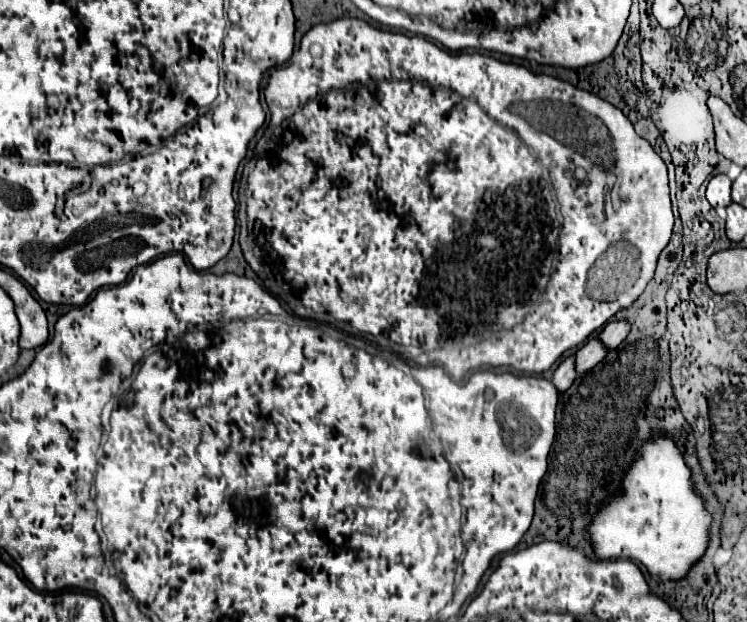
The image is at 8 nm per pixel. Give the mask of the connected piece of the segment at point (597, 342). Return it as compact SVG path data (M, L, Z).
M593 337L577 351L577 373L585 373L591 367L595 367L605 355L609 353L607 347L603 347L603 341L599 337Z

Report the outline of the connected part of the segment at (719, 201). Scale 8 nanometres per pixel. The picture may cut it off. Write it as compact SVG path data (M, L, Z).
M715 175L707 185L707 201L713 209L725 209L731 203L731 179L727 175Z

